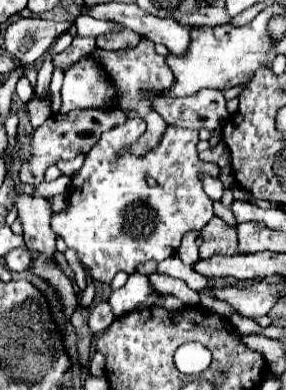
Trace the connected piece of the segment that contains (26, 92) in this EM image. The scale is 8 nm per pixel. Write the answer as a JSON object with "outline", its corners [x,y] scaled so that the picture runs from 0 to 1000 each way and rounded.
{"outline":[[[70,203],[56,221],[56,241],[80,264],[94,264],[119,244],[119,226],[112,226],[98,203]]]}

